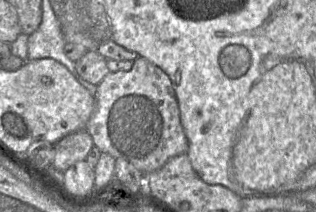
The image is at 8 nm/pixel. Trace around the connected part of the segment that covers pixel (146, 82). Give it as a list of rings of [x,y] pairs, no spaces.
[[[138,57],[129,71],[109,72],[97,85],[95,101],[95,110],[85,129],[102,153],[108,153],[115,159],[126,159],[144,174],[150,174],[163,167],[171,158],[187,153],[188,138],[181,123],[178,100],[171,79],[146,58]]]

